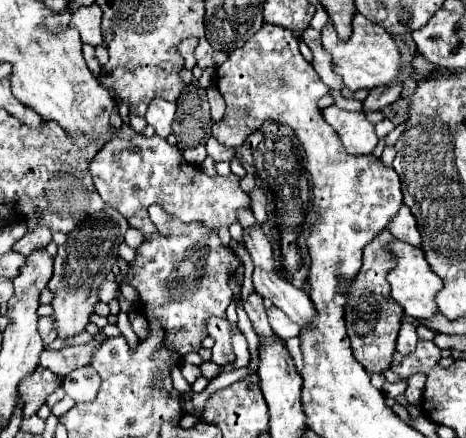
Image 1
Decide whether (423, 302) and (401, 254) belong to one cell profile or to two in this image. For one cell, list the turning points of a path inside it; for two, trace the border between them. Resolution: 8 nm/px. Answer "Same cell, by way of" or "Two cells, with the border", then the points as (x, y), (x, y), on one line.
Same cell, by way of (409, 257)

